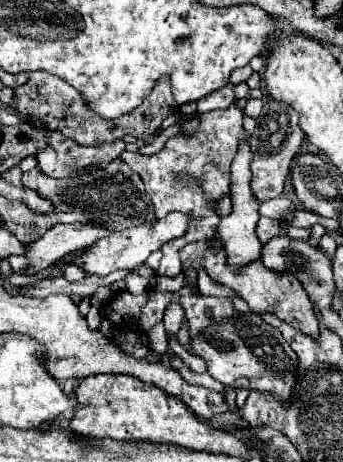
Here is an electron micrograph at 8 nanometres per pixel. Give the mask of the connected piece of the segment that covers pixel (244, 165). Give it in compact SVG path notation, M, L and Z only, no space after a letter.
M243 140L239 144L239 152L231 164L231 212L219 220L219 228L215 228L215 238L223 242L223 248L227 252L227 264L233 272L239 272L239 268L259 260L261 256L261 242L257 238L255 226L259 220L259 200L251 196L251 146L249 140Z

